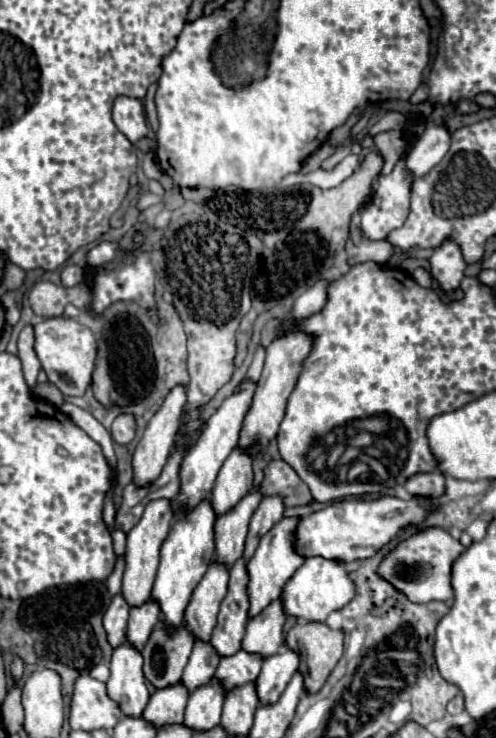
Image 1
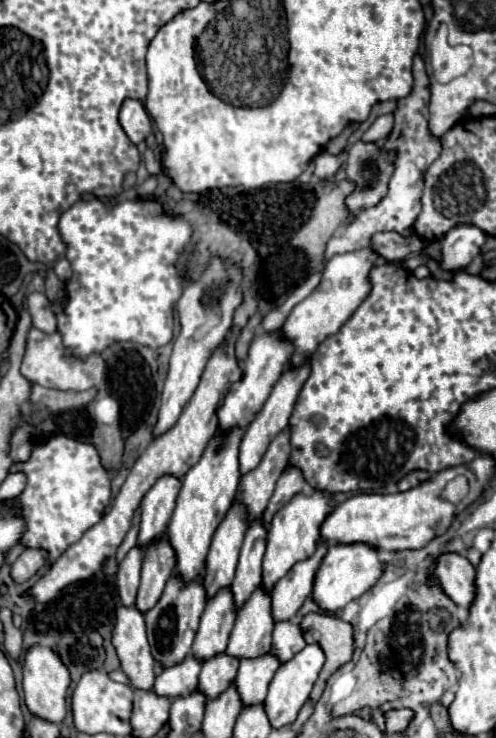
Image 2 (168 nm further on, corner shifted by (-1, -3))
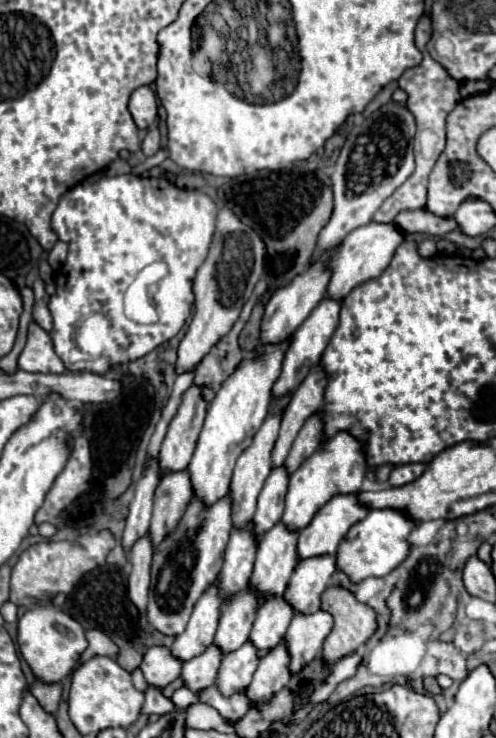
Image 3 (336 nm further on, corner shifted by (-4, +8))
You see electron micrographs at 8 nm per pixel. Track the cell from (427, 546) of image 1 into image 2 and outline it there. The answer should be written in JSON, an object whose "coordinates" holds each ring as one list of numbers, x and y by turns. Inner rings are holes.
{"coordinates":[[449,553,439,557,433,569,433,583,439,583,459,607,471,607,475,599,475,567,463,555]]}

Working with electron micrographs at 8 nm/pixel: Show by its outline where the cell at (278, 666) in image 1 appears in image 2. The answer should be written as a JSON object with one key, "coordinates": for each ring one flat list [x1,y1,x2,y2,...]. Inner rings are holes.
{"coordinates":[[277,621,273,629,273,653,279,657,279,661,291,659,297,651,305,647,303,631,293,621]]}

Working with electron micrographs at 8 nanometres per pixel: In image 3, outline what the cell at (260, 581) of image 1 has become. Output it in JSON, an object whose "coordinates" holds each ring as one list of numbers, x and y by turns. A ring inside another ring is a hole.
{"coordinates":[[340,432,334,440,326,440,326,444,314,452,292,476,286,494,286,508,282,522,290,532,298,532,306,528,316,512,326,506,338,494,358,492,366,474,366,460,362,460,362,452,358,452,358,440,350,434]]}

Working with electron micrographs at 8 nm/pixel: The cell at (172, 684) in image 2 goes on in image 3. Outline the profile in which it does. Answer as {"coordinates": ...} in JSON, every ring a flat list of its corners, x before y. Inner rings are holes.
{"coordinates":[[214,584,210,592,206,592,206,596,202,596,202,600,198,600,198,604,194,606,186,632,174,640,170,648,172,656,180,662,188,662,194,656,200,656,212,644,218,620,220,620,220,600,218,588]]}

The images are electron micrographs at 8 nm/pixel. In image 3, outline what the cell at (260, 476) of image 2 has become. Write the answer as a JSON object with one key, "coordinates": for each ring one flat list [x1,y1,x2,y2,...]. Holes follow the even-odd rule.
{"coordinates":[[318,366,312,368,312,372,306,376,306,380,298,386,298,390,292,394,290,404,286,406,286,412,282,414,280,434,272,450,272,468,280,468,290,452,290,446,304,426,304,422,320,410,322,406,322,392,324,392,326,380,322,380,322,372,318,372]]}

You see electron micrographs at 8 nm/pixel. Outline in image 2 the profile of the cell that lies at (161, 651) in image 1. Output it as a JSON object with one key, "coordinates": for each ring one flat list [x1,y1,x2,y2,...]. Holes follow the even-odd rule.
{"coordinates":[[173,571,171,579,167,579,165,583,159,603,155,603,155,607,151,607,151,611,145,613,147,639,151,645,151,653,165,667,179,663,191,651,193,637,199,629,199,619,205,605,207,605,207,593,203,585,203,573,191,581,185,581,177,571]]}

